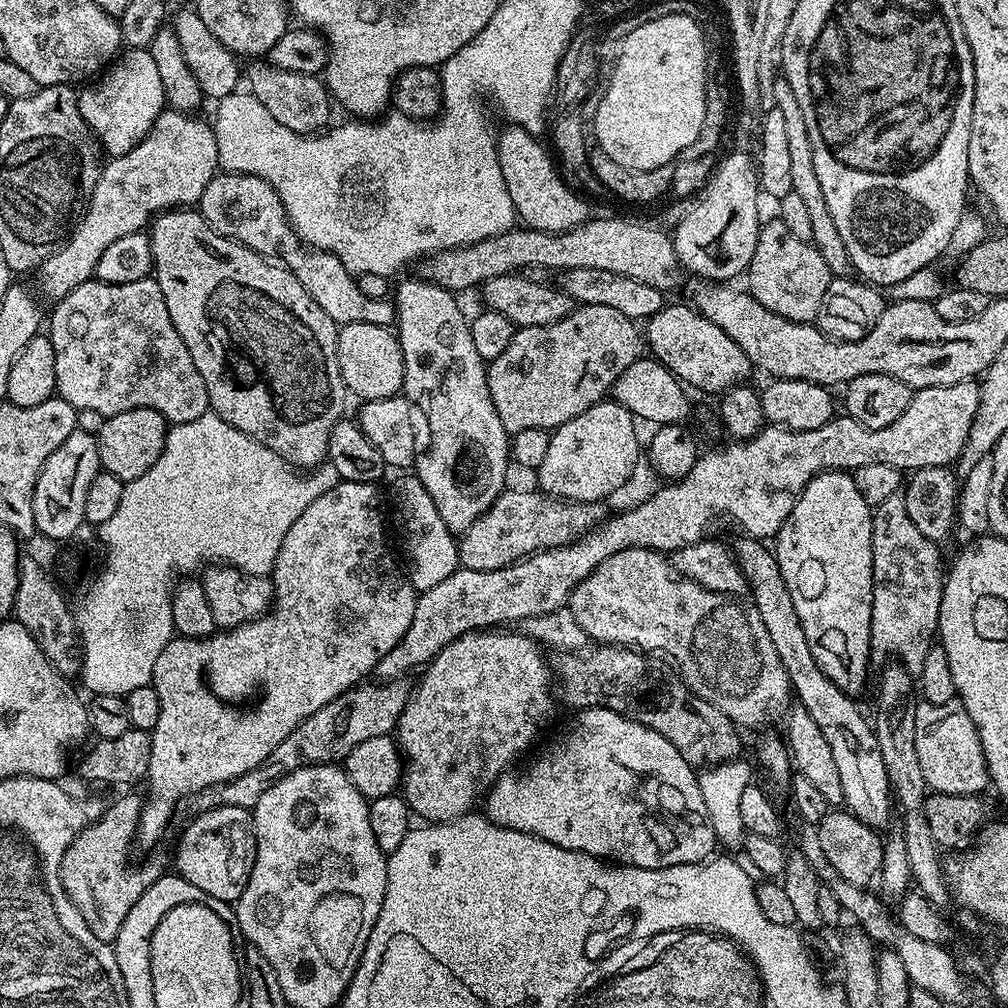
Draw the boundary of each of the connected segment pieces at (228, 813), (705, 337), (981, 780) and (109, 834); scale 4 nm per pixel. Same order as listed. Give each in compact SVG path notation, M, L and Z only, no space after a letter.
M218 806L193 817L176 844L175 875L186 878L190 886L198 886L202 894L232 904L239 900L242 890L246 890L256 857L251 811L238 806Z
M665 303L664 308L658 310L658 314L648 317L646 321L646 327L648 327L648 332L646 328L647 351L664 364L679 381L692 390L697 388L700 392L722 394L728 388L734 388L737 384L745 383L749 379L747 376L753 375L754 369L750 358L746 358L742 346L738 346L738 342L734 342L734 338L726 335L719 326L714 326L714 322L710 322L710 318L706 318L701 312L697 312L695 307L685 304Z
M959 698L941 704L916 704L914 746L918 750L918 766L922 766L922 778L932 792L974 796L989 787L988 767L974 718L966 714L966 706L962 706Z
M128 790L125 796L117 798L113 804L109 803L104 812L100 815L94 824L82 829L70 842L66 854L62 854L62 870L60 871L60 881L74 906L82 914L86 926L102 942L112 944L115 941L118 930L122 930L122 922L126 922L126 914L130 914L130 906L142 898L142 894L159 876L165 875L164 860L160 856L152 856L145 862L141 868L131 868L128 865L128 851L134 848L136 839L136 827L140 821L141 797L135 796L135 791Z

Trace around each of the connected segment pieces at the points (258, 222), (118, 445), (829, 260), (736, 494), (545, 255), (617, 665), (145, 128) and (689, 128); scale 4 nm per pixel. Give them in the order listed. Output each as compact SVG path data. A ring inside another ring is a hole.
M221 171L202 190L198 205L200 217L227 240L254 250L265 260L279 262L291 270L294 278L306 286L306 294L330 314L337 326L345 324L369 324L379 328L392 328L396 322L396 305L388 298L366 298L362 294L357 277L342 266L333 252L310 250L292 229L286 210L270 182L261 176L241 172Z
M135 408L122 414L105 416L102 428L95 434L101 469L125 482L142 478L142 474L146 474L146 470L158 462L158 454L162 454L169 427L168 421L158 414L158 410L149 408Z
M783 78L773 79L771 103L778 110L782 110L782 118L786 121L790 150L790 174L794 181L793 192L802 197L804 205L810 213L810 223L814 234L811 243L816 245L818 254L822 254L822 262L831 270L833 277L844 278L849 275L852 263L846 254L846 246L834 226L834 218L830 218L830 210L826 210L826 198L822 198L822 186L818 186L818 174L814 171L814 146L810 146L810 134L806 130L806 122L802 118L802 110L798 106L798 98L794 98L794 90Z
M975 379L963 380L950 386L917 388L913 391L910 406L906 406L906 410L902 410L902 415L895 422L890 422L890 426L882 426L882 430L870 430L852 416L836 414L830 422L826 422L826 426L818 426L818 430L795 432L789 428L765 426L754 438L728 442L725 448L716 448L705 456L704 453L697 455L696 464L683 480L665 483L663 485L665 488L658 489L653 496L648 496L641 504L634 505L632 512L620 512L617 516L609 515L603 523L591 528L585 536L579 536L566 546L543 548L533 556L526 556L498 570L479 572L459 567L454 574L450 574L450 578L438 582L438 586L419 593L414 606L414 622L410 622L410 630L406 630L398 646L394 646L394 650L390 650L390 654L386 654L386 658L380 660L375 675L381 681L401 679L411 668L419 669L427 665L428 661L435 658L451 640L457 640L459 636L467 636L468 633L477 630L508 626L520 619L534 618L535 615L558 610L567 605L572 591L598 566L602 566L606 558L627 548L648 548L652 552L671 554L679 548L685 548L705 539L711 533L708 531L719 520L729 520L730 523L737 524L741 528L739 531L745 536L767 541L780 531L790 510L794 510L794 506L800 501L802 490L819 472L855 470L862 466L870 466L874 462L886 462L901 470L915 470L926 466L947 468L955 465L959 455L962 454L963 446L966 445L967 434L978 410L979 396L980 384Z
M608 216L605 220L589 218L569 232L539 232L527 226L520 226L494 238L467 244L465 248L445 248L443 252L435 252L433 256L427 257L420 266L419 275L423 279L428 280L431 284L447 288L453 294L457 294L463 288L483 286L490 278L510 276L521 270L528 270L524 268L610 270L610 274L626 274L626 278L634 278L634 282L654 286L665 294L671 293L671 288L678 287L680 276L682 277L680 260L676 257L676 247L672 245L672 236L669 233L664 233L660 228L651 228L648 224L639 224L636 220L623 220L620 216Z
M615 644L592 646L581 652L569 651L559 658L561 660L554 664L555 675L556 672L560 675L558 696L559 699L561 696L572 707L572 710L609 708L650 730L658 730L658 734L662 734L662 738L666 738L666 742L670 742L674 746L674 750L678 750L678 754L682 758L686 758L686 762L695 768L723 764L733 761L741 755L739 754L739 734L741 735L741 733L738 731L738 725L730 718L726 718L726 714L722 714L722 710L718 710L718 706L710 706L710 702L694 695L675 671L667 672L656 661L659 659L637 649Z
M129 47L121 51L99 78L79 89L78 95L82 118L109 157L134 150L166 108L162 81L147 48Z
M667 14L666 17L655 19L654 22L645 22L638 30L630 30L630 34L626 34L624 40L619 41L618 48L620 53L616 56L616 65L612 68L612 77L607 77L606 83L602 88L602 95L599 97L600 105L596 108L596 140L595 143L606 154L610 154L610 158L614 158L614 162L618 162L618 166L626 166L630 170L638 170L639 172L649 172L655 168L662 168L671 165L680 152L686 149L690 143L694 142L702 129L703 114L706 113L706 90L710 79L708 73L708 44L704 41L706 36L705 29L700 27L699 22L695 21L691 16L686 14Z

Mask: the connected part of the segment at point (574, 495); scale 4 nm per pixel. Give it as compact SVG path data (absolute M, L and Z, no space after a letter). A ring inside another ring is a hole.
M605 398L599 400L594 406L590 406L590 410L586 410L582 414L578 414L578 418L570 418L570 422L566 422L562 426L558 426L550 435L550 447L546 449L546 458L542 461L542 466L535 469L534 476L538 483L539 491L547 494L552 498L559 498L562 500L574 500L577 502L604 502L607 501L607 496L612 496L628 479L632 476L632 471L636 468L636 463L642 460L642 440L636 437L637 421L634 419L632 412L620 404L616 403L612 398Z

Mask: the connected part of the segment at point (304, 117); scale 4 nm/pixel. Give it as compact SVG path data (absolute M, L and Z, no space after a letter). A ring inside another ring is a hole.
M256 60L249 64L252 65L249 68L247 65L244 74L249 91L282 126L300 135L315 135L329 125L332 99L321 77L280 70L266 60Z

